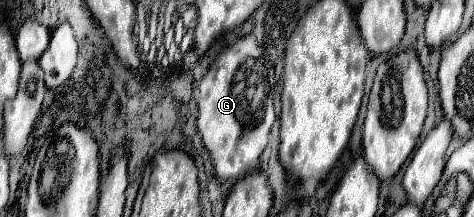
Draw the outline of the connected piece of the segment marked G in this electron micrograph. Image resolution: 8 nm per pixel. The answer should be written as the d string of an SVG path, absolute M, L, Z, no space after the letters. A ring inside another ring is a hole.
M252 34L242 36L210 64L200 82L198 132L212 156L214 174L220 182L236 182L248 174L250 168L254 170L268 144L274 122L274 66L270 60L262 62L262 56L264 50Z

